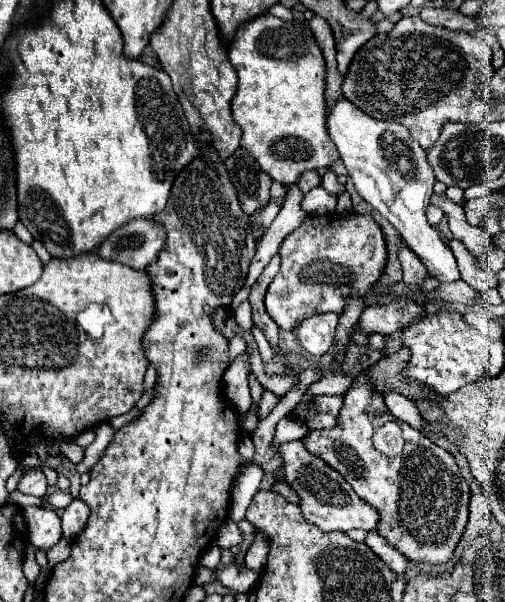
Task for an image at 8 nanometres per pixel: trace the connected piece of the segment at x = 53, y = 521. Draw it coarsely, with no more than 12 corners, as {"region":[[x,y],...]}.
{"region":[[25,506],[29,542],[47,552],[61,538],[53,510]]}

